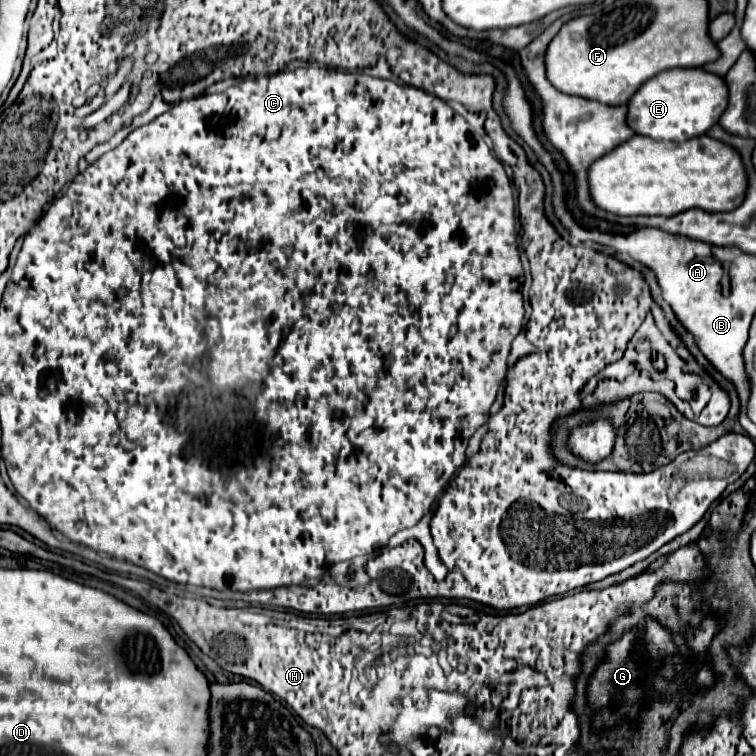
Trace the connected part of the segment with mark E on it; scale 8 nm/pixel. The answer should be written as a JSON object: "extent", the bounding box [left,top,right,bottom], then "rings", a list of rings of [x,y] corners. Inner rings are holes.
{"extent":[628,69,728,141],"rings":[[[674,69],[656,75],[642,85],[634,99],[628,103],[628,125],[638,135],[654,139],[686,141],[704,135],[712,125],[718,123],[722,111],[726,111],[728,87],[718,75],[710,75],[704,69]]]}

